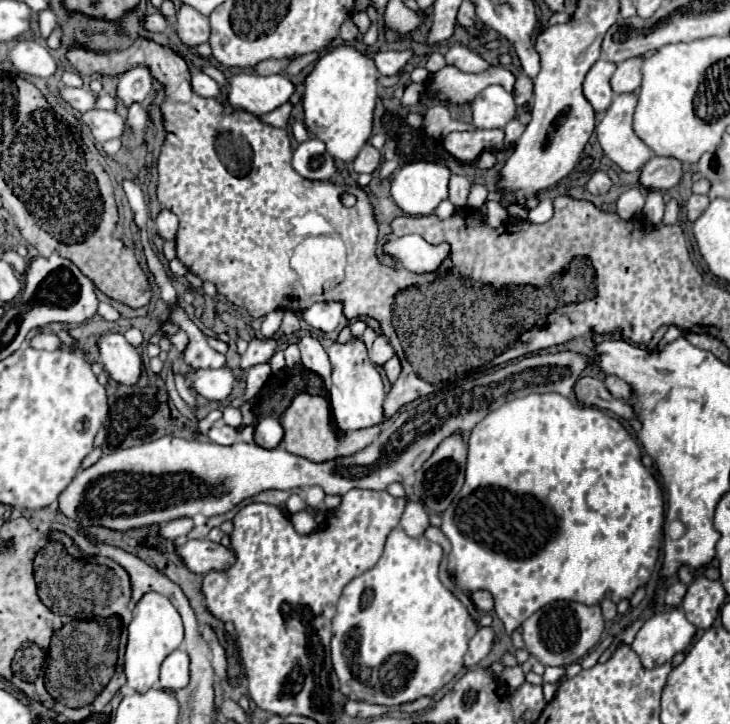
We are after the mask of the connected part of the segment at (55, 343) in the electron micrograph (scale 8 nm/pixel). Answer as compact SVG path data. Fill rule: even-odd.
M41 332L41 334L33 336L29 344L37 350L57 350L59 348L59 338L53 332Z

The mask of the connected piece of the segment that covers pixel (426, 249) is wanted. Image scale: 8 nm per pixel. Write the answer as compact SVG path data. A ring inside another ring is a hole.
M415 234L395 238L385 244L385 252L403 262L403 268L411 272L435 272L439 264L447 258L447 250L447 244L431 246Z

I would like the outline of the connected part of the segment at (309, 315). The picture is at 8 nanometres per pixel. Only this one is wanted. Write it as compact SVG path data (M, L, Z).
M319 302L303 312L303 320L321 332L333 332L343 320L343 310L339 302Z

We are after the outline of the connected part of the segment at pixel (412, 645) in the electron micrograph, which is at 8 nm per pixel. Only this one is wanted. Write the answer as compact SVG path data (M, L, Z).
M397 526L387 536L379 562L343 588L337 614L333 618L331 656L341 690L351 700L379 706L401 706L423 696L435 696L463 670L467 642L471 640L471 634L475 634L477 624L463 602L439 580L441 558L443 550L439 544L429 542L425 536L411 538Z

